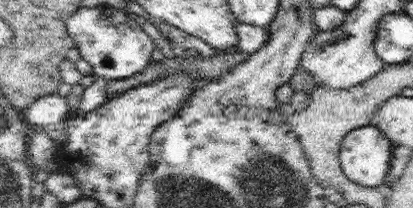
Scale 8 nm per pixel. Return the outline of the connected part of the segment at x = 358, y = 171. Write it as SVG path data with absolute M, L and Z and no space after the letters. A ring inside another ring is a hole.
M372 124L355 129L344 142L341 160L352 181L380 189L390 169L390 139Z

